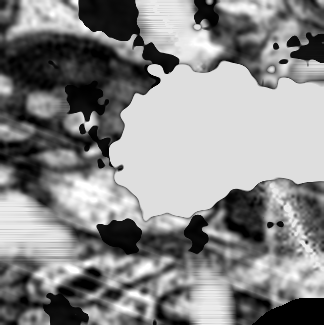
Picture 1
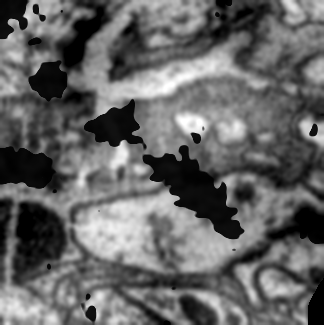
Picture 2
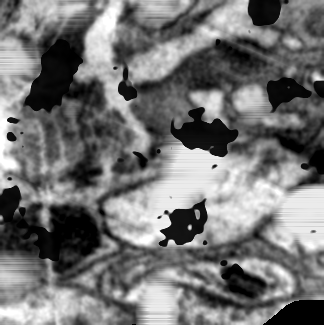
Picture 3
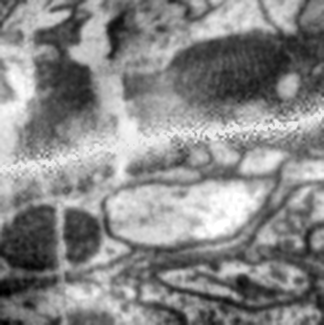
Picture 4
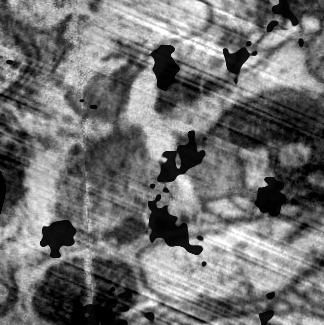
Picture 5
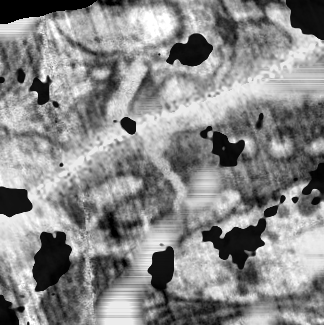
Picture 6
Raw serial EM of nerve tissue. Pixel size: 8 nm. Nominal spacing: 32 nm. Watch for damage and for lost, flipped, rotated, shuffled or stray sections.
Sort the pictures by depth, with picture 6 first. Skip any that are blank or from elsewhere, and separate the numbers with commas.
6, 2, 3, 5, 1, 4

